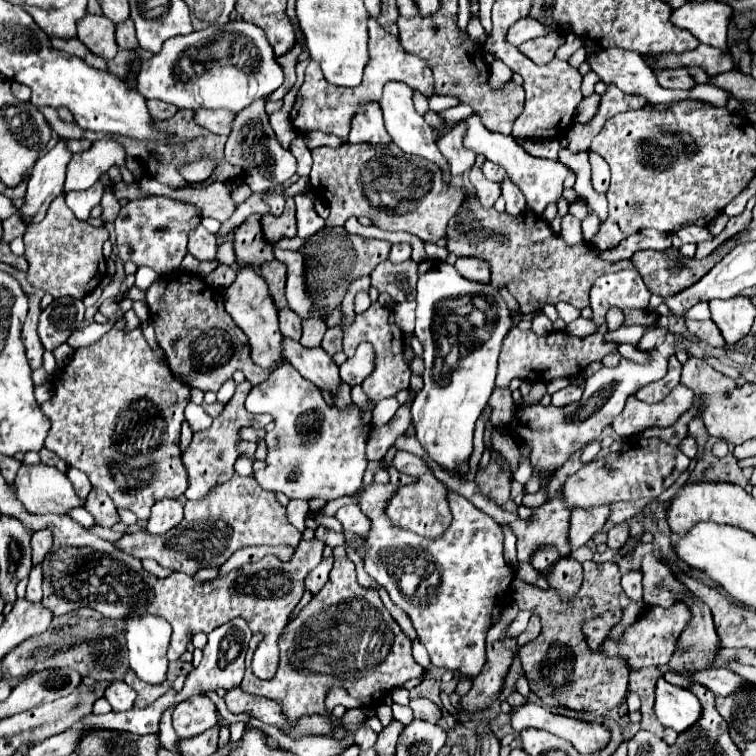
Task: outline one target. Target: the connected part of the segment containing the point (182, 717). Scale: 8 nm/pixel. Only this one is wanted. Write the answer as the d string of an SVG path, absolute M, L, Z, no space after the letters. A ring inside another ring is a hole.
M195 695L173 709L173 727L179 737L187 739L217 725L217 707L207 695Z

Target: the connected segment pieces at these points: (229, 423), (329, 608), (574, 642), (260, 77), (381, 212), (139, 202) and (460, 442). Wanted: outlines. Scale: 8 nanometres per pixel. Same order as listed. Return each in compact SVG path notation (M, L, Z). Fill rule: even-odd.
M243 381L237 385L237 391L235 395L231 397L231 401L225 405L223 413L213 419L213 425L207 429L207 431L201 431L201 433L195 433L193 435L193 441L189 445L189 449L183 453L183 463L187 467L187 473L189 473L189 487L185 491L185 497L189 501L197 501L201 497L205 497L207 493L211 493L219 483L225 483L227 479L231 479L231 475L235 473L233 465L239 457L239 451L237 451L237 443L241 441L239 437L239 431L243 427L253 427L259 423L259 427L265 427L267 423L271 423L271 415L253 415L245 409L245 397L247 393L251 391L251 383L249 381Z
M347 557L335 559L325 587L283 629L279 639L279 671L269 681L257 679L251 671L251 657L261 639L263 635L255 633L249 643L245 661L247 669L241 689L245 693L267 697L279 703L285 719L293 723L285 727L285 733L289 733L289 729L295 727L303 715L323 715L331 721L331 725L335 725L333 737L343 739L345 729L341 719L325 709L325 693L329 687L343 687L351 697L357 697L369 709L375 709L395 685L423 673L423 667L413 659L411 641L383 607L379 593L359 587L355 579L355 565Z
M585 561L583 569L585 569L583 585L577 591L577 595L567 601L563 601L563 597L553 589L541 591L539 587L529 585L525 581L515 581L513 593L515 593L519 609L539 615L541 625L543 625L541 635L535 641L521 647L521 651L519 651L519 659L523 663L525 677L529 681L531 691L547 707L569 707L569 709L583 713L583 717L587 717L587 719L595 719L595 717L609 713L627 695L629 669L627 669L625 661L609 659L601 651L593 653L589 649L589 645L585 643L585 637L581 633L583 621L589 617L603 615L607 609L621 605L625 609L623 621L617 627L613 627L604 640L616 641L621 639L623 631L631 623L635 623L639 619L641 611L645 609L645 603L635 603L625 595L623 587L619 583L621 573L615 563Z
M231 21L231 23L227 23L227 25L209 25L207 29L203 29L203 31L193 31L193 33L189 33L189 35L183 35L183 37L173 37L173 39L167 39L167 43L163 43L163 47L161 47L161 51L157 53L157 55L153 55L151 59L147 59L147 61L143 61L141 63L141 73L139 73L139 77L137 77L137 89L139 89L139 93L145 97L145 99L159 99L159 101L165 101L165 103L171 103L171 105L175 105L175 107L179 107L179 109L229 109L229 111L233 111L233 113L239 113L243 107L249 107L255 99L259 99L259 97L267 97L267 95L271 95L279 85L283 83L283 69L277 65L277 61L275 61L275 53L273 53L273 49L271 49L271 45L267 43L267 37L263 35L263 31L257 27L257 25L251 25L251 23L247 23L247 21ZM213 35L221 35L221 43L219 41L215 41L215 47L213 47Z
M343 143L337 149L331 147L317 147L313 149L313 171L309 175L311 191L317 199L323 199L329 207L327 225L341 227L349 217L369 217L371 223L385 231L407 231L417 235L421 241L435 243L445 237L445 229L449 219L461 207L463 197L467 195L463 189L447 185L439 173L439 167L423 157L407 155L395 147L395 143L387 147L375 147L369 143Z
M145 197L133 199L121 207L115 219L117 249L123 263L133 261L137 265L147 265L159 275L167 275L179 269L181 259L187 253L187 235L201 223L201 211L189 203L175 201L169 197Z
M427 259L419 265L415 337L421 341L425 349L423 355L425 387L421 389L421 393L417 393L411 405L411 415L419 443L429 453L429 457L447 471L457 471L457 461L469 459L473 451L475 421L483 413L493 393L501 343L507 337L507 331L511 331L511 325L513 325L513 315L507 303L503 301L503 297L499 295L499 289L493 287L491 283L465 279L447 261Z

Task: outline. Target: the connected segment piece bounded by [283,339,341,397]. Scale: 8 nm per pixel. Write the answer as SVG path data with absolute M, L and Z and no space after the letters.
M293 339L283 341L283 353L287 355L287 361L307 379L311 381L319 391L327 391L331 397L337 395L341 377L339 367L333 363L333 359L321 349L305 349L301 343Z

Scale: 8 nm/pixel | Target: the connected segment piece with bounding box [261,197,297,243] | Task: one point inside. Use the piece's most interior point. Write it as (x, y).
(275, 228)

